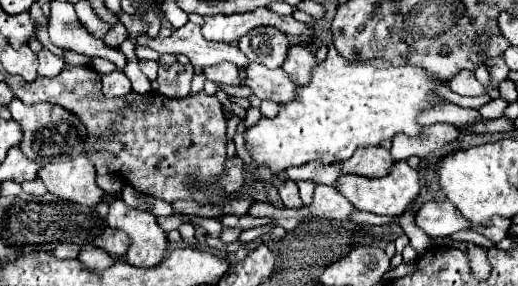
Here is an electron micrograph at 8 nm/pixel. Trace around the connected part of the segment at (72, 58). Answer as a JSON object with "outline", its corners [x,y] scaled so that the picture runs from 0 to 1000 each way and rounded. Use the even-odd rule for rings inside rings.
{"outline":[[[143,178],[120,185],[120,199],[131,227],[162,227],[162,234],[178,227],[178,199],[166,199],[166,192],[154,192],[154,185],[143,185]]]}

